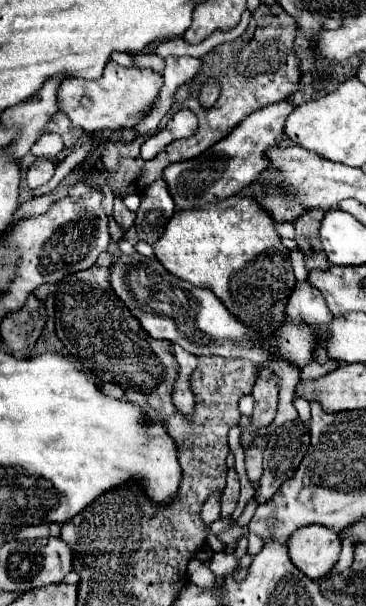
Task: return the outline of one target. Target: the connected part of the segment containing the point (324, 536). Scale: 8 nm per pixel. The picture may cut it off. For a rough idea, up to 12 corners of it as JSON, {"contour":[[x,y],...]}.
{"contour":[[322,525],[294,531],[290,561],[312,581],[338,561],[340,537]]}

